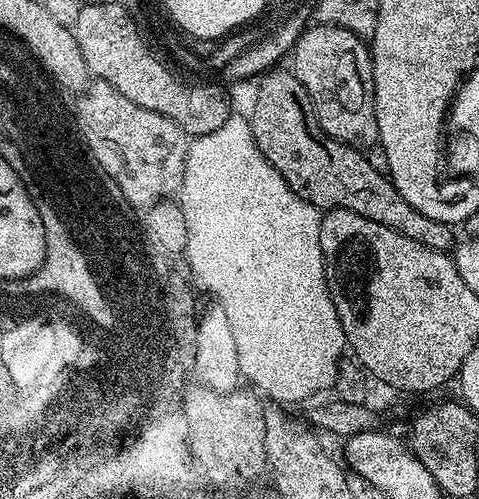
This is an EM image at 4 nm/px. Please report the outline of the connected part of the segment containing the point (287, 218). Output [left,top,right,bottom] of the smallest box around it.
[178,115,346,406]

